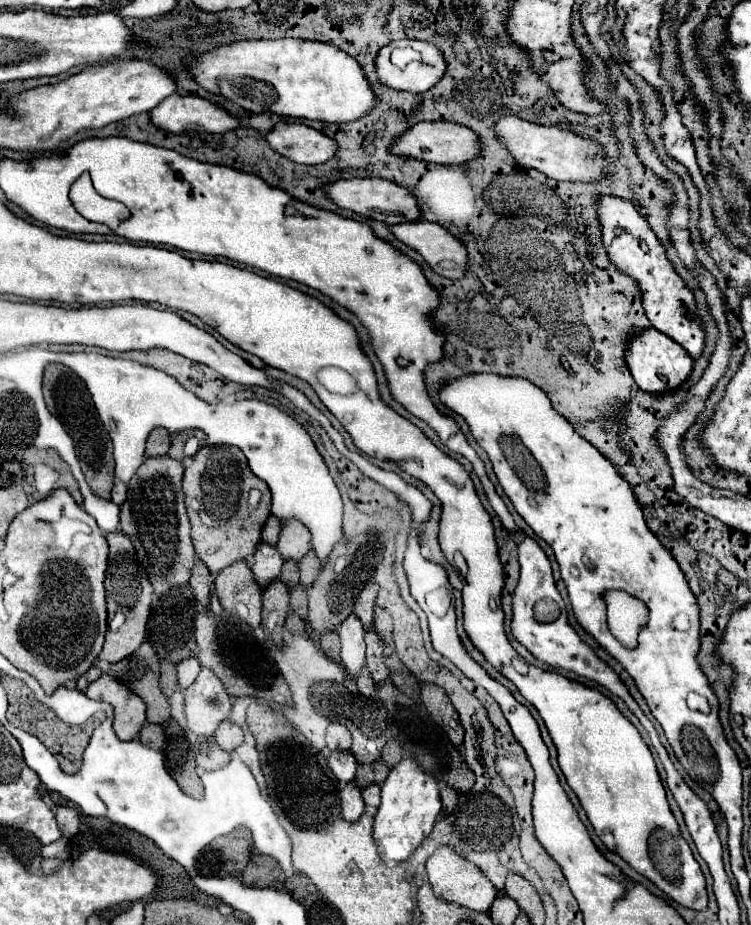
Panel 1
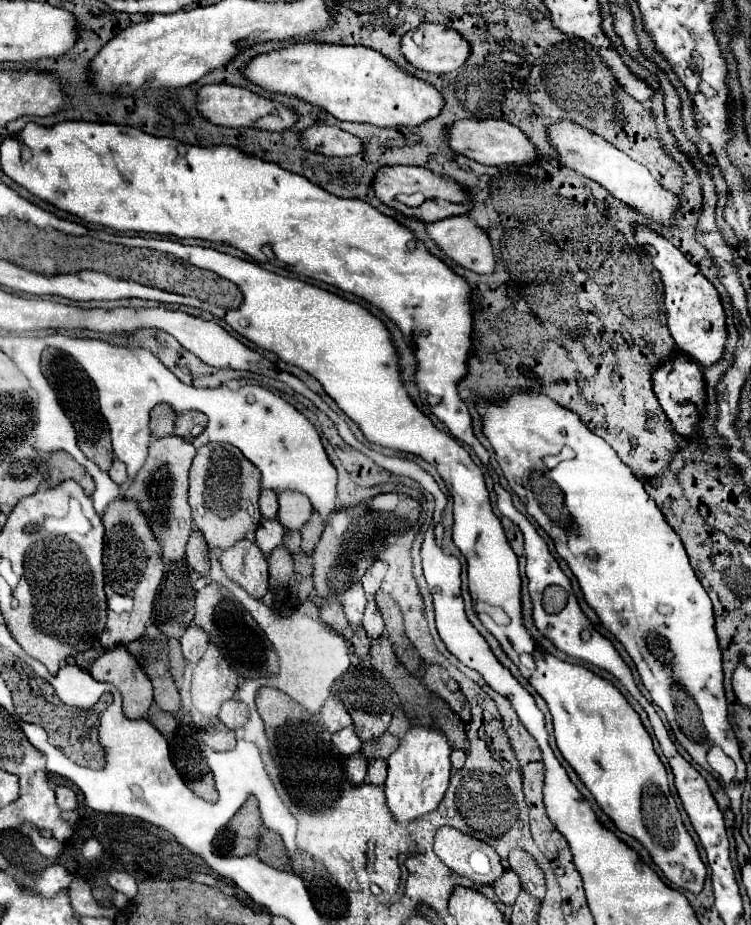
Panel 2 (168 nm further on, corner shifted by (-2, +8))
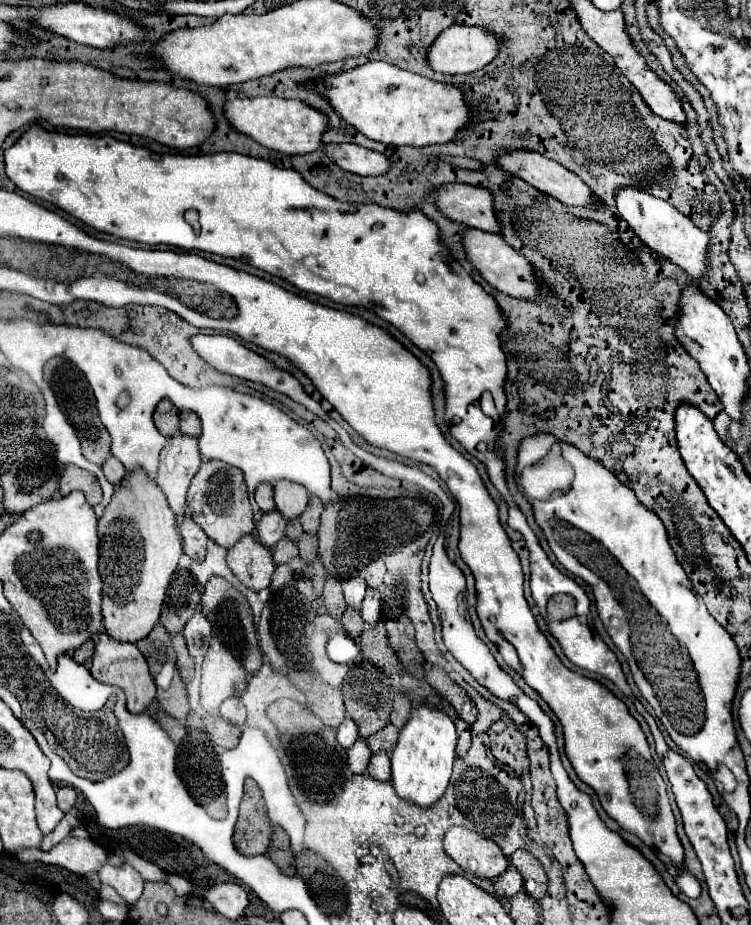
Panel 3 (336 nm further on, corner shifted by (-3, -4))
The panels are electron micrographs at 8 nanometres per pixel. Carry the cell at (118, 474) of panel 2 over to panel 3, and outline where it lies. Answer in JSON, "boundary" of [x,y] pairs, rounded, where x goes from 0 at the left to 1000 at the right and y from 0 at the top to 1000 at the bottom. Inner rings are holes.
{"boundary":[[[142,494],[142,498],[137,501],[137,509],[140,509],[140,516],[150,522],[150,524],[158,524],[164,514],[166,514],[166,505],[161,503],[161,498],[156,498],[156,494]]]}

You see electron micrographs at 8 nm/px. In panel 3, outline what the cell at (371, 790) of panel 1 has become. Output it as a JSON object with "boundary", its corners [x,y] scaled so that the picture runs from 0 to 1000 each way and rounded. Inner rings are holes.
{"boundary":[[[502,812],[494,816],[489,836],[505,844],[518,844],[521,842],[521,825],[518,825],[518,816],[513,812]]]}

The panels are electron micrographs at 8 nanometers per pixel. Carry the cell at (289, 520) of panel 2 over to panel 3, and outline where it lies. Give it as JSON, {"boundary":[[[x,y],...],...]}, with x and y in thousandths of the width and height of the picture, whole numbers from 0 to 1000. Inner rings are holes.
{"boundary":[[[369,520],[364,529],[366,529],[366,546],[379,561],[393,561],[406,552],[411,544],[411,533],[406,531],[403,524],[395,524],[390,520]]]}

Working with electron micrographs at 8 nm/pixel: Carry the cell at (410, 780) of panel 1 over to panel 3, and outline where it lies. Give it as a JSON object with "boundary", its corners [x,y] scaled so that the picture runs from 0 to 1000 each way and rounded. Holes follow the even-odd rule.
{"boundary":[[[571,762],[553,764],[547,769],[547,775],[531,790],[531,801],[521,814],[523,849],[529,859],[558,872],[574,872],[598,849],[606,823],[606,805],[609,805],[606,782],[593,769]]]}

